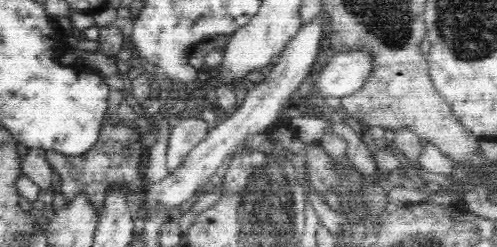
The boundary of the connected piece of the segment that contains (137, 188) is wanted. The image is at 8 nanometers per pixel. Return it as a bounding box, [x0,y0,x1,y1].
[46,123,148,212]

